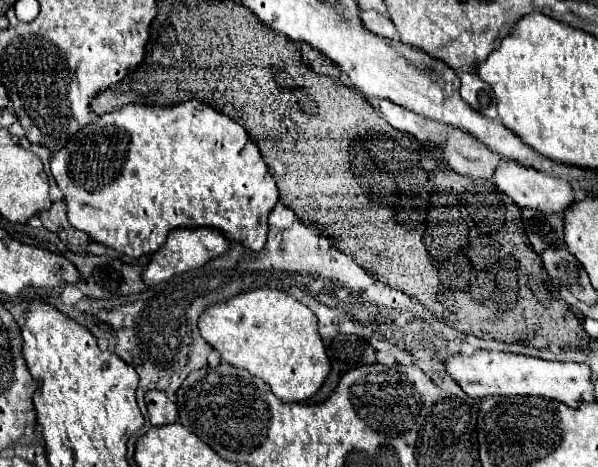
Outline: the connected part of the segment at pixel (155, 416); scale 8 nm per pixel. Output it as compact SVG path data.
M148 391L146 393L146 407L150 413L150 423L154 427L178 421L176 419L176 415L178 415L176 403L164 391Z

